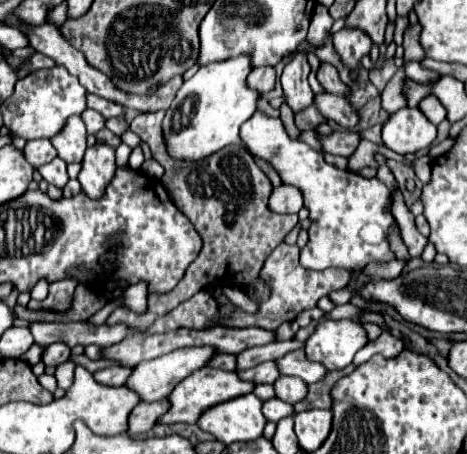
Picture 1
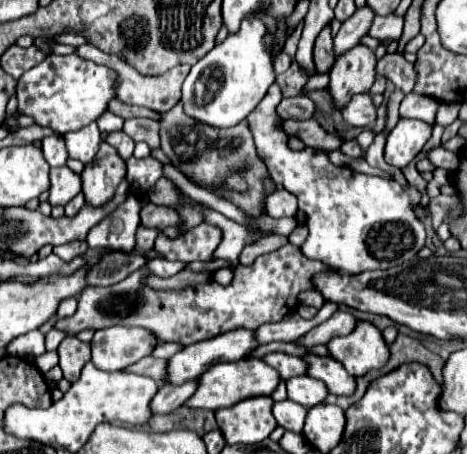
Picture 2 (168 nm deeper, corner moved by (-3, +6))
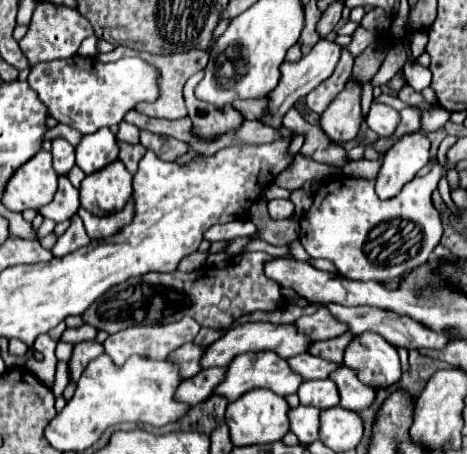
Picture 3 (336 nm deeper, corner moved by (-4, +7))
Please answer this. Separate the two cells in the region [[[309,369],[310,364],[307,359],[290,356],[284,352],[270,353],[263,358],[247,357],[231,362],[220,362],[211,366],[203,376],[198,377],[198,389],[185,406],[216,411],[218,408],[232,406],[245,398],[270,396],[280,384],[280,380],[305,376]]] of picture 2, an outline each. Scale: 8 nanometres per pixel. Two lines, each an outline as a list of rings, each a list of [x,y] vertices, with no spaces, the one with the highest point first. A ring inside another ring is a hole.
[[[274,352],[263,356],[268,365],[272,365],[283,380],[296,376],[305,376],[310,369],[310,364],[303,357],[290,356],[284,352]]]
[[[247,357],[211,366],[197,380],[199,382],[198,389],[185,406],[216,411],[218,408],[232,406],[245,398],[270,396],[276,390],[276,386],[280,384],[280,380],[283,379],[280,377],[280,373],[272,365],[268,365],[263,358]]]

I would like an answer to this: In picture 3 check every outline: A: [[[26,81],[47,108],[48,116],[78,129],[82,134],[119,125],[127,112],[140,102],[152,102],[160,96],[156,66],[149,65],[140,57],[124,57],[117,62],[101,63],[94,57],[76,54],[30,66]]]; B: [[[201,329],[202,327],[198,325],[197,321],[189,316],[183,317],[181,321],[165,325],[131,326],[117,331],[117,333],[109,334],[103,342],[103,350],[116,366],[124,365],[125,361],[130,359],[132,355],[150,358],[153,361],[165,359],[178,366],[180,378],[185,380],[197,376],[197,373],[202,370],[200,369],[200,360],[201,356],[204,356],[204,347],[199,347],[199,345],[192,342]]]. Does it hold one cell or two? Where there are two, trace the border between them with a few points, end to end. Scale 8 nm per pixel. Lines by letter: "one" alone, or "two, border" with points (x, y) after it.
A: one
B: two, border (191, 342), (185, 342), (180, 347), (175, 348), (165, 359)

